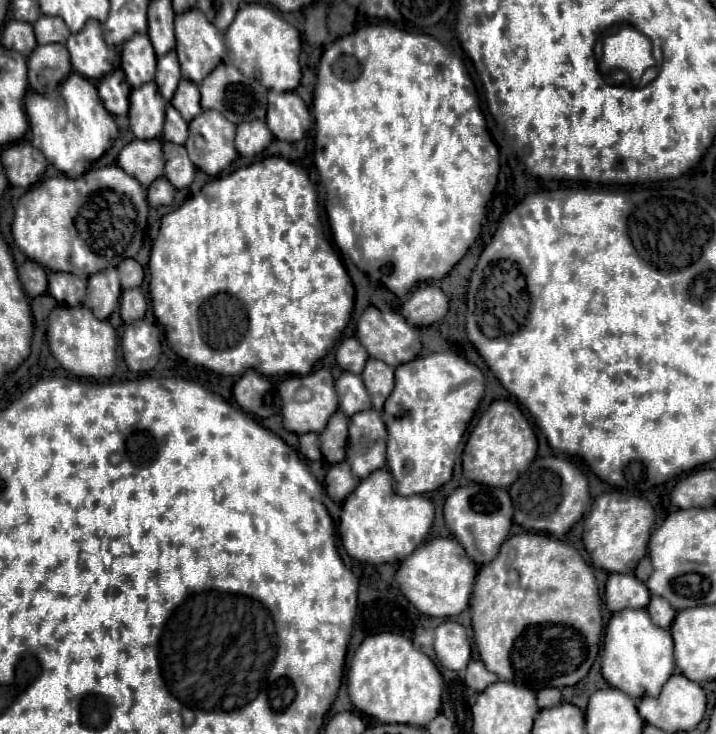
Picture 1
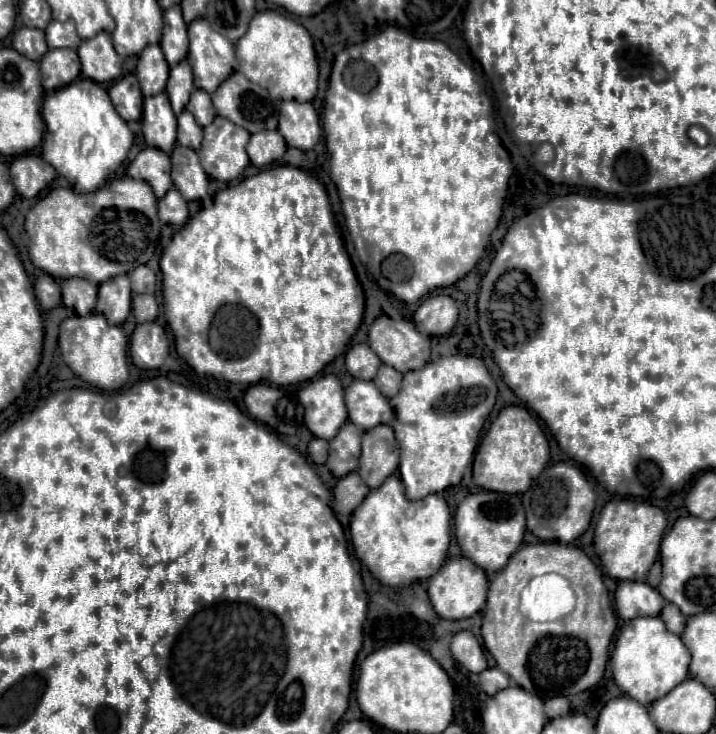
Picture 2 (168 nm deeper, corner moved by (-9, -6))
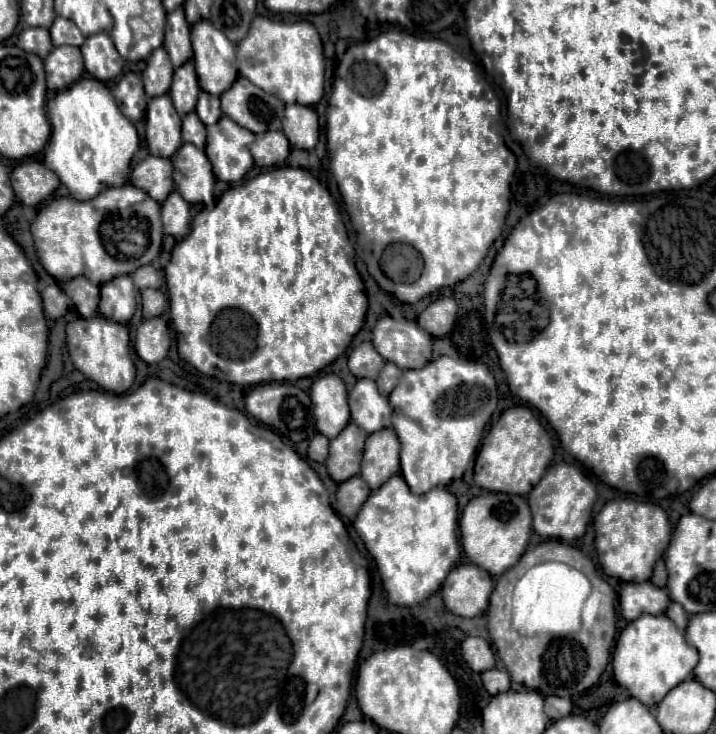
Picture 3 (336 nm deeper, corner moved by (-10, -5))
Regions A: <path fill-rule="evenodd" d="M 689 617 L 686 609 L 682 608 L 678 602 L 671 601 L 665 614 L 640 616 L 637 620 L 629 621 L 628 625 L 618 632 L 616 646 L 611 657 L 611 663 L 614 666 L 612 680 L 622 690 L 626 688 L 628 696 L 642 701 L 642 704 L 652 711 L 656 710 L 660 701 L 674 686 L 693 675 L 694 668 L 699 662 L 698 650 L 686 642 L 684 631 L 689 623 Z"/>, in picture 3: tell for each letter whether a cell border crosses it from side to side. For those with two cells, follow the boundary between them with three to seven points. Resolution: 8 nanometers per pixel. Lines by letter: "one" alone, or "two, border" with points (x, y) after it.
A: two, border (665, 612), (673, 622), (683, 632)

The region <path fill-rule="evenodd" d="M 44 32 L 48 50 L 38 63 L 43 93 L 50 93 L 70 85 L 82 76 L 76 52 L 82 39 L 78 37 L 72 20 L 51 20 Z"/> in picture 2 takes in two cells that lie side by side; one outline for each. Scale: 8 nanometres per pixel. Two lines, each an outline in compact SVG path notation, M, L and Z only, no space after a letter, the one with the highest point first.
M51 20L49 26L44 30L48 50L51 49L78 49L81 40L78 37L74 21Z
M74 49L47 50L38 63L43 93L66 87L82 76L79 56Z

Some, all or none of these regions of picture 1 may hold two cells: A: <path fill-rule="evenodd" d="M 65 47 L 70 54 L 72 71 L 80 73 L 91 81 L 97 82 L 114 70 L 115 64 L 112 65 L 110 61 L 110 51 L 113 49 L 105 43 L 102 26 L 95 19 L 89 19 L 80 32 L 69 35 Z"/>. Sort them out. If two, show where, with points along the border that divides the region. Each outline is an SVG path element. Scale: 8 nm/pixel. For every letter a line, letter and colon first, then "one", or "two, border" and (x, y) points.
A: one

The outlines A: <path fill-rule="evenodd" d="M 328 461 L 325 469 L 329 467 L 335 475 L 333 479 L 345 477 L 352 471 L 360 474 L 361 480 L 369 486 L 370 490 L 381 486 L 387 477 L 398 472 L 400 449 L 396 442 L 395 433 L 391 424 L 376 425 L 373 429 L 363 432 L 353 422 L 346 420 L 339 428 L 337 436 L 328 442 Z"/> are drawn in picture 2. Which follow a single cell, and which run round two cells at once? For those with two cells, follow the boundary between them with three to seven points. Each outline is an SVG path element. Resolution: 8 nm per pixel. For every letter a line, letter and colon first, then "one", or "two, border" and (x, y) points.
A: two, border (364, 432), (361, 435), (361, 449), (357, 461), (357, 470)

